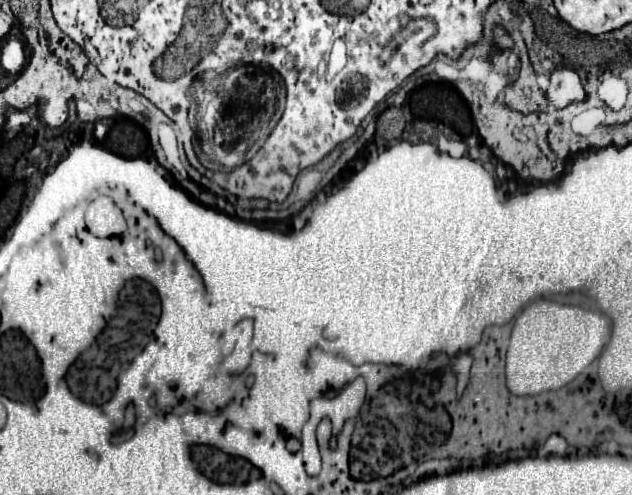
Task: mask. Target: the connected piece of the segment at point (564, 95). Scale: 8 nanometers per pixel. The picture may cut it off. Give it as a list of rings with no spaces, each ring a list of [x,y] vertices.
[[[558,66],[550,75],[550,86],[544,96],[550,108],[562,110],[574,102],[582,102],[586,98],[586,92],[576,70]]]

